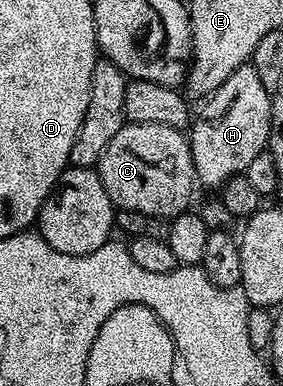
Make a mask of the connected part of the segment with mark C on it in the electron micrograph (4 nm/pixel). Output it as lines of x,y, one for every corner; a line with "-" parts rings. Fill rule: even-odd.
125,123
123,128
110,138
110,146
100,155
98,171
106,194
117,209
125,212
137,212
147,216
171,218
189,211
192,200
192,184
196,180
196,171
192,165
192,146
189,137
171,124
134,124

